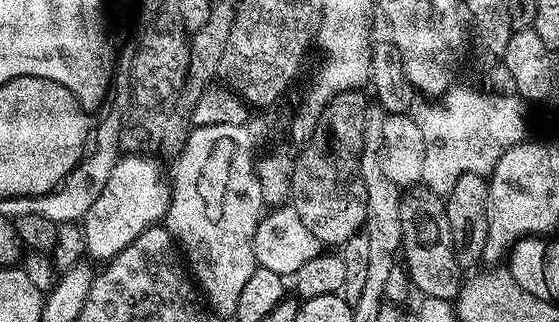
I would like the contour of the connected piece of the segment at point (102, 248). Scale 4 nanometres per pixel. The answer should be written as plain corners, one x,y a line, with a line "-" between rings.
123,156
116,161
101,196
97,196
93,208
89,208
87,215
81,219
90,257
102,260
115,258
130,242
137,240
141,232
166,219
171,192
165,178
163,182
158,168
151,161
147,156

